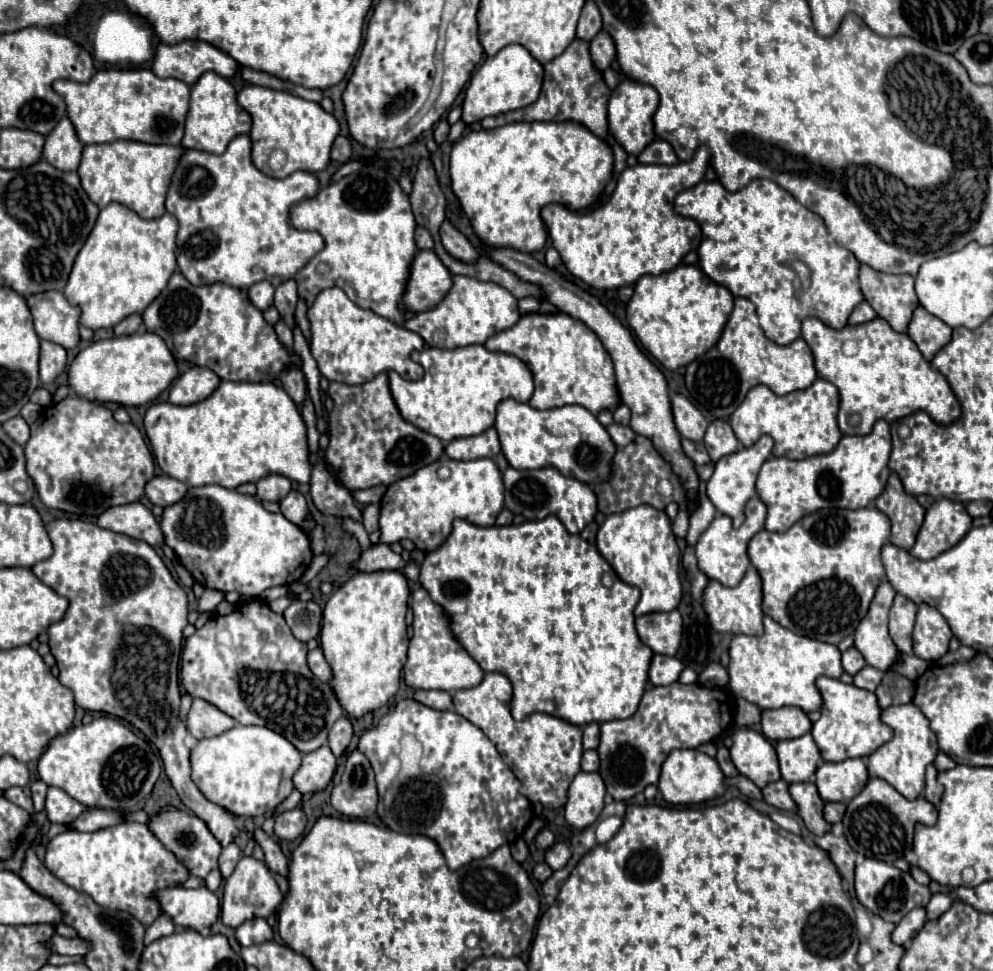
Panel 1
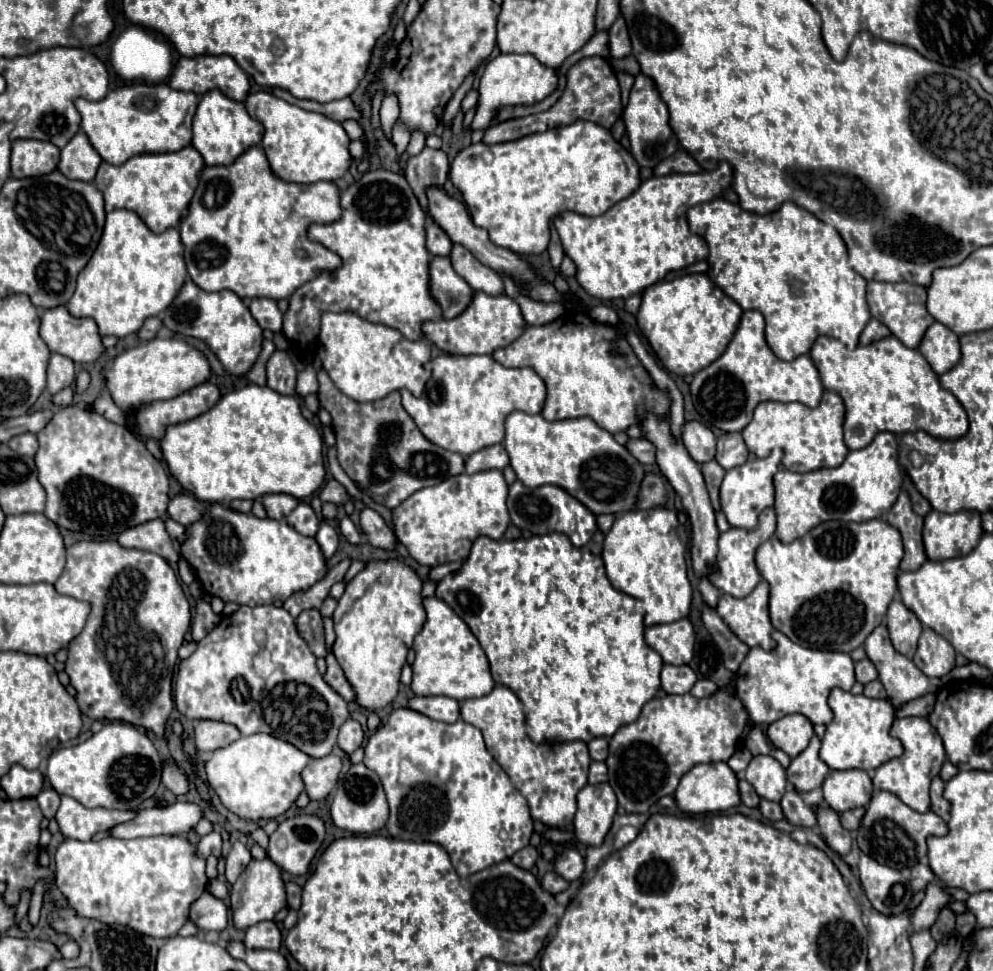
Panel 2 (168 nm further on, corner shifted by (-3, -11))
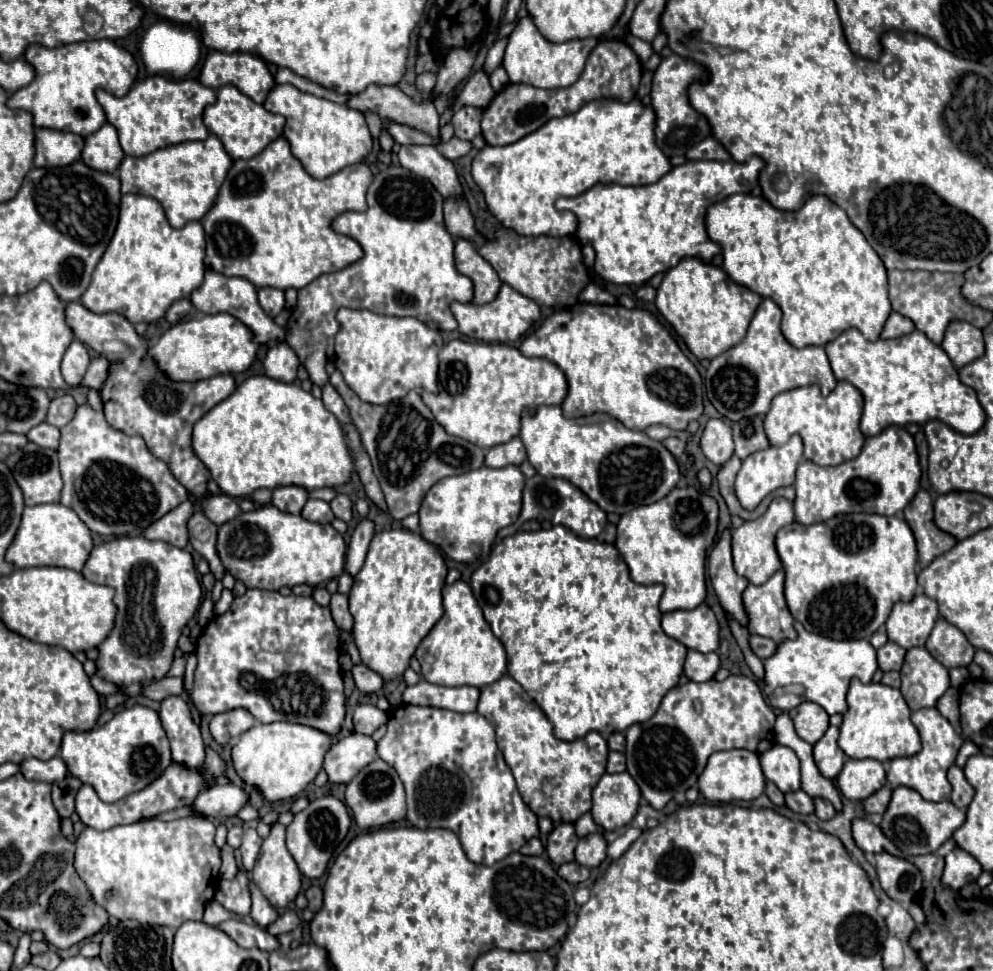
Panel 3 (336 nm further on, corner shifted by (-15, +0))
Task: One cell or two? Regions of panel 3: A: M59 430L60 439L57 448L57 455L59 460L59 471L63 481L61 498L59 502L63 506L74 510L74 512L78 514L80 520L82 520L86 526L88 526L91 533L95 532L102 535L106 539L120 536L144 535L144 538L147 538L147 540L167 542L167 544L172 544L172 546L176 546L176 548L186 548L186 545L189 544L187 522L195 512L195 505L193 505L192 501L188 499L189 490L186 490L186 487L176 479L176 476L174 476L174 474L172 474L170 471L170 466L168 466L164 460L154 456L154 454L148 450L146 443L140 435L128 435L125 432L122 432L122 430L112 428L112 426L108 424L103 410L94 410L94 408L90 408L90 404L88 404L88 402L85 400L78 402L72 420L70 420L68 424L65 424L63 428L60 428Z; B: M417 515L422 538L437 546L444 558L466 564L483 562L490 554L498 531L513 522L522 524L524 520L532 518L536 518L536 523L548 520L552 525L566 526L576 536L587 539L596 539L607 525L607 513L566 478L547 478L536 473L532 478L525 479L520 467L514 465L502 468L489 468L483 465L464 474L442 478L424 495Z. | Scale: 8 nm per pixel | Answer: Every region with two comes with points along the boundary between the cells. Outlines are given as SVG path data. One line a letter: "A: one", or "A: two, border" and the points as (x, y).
A: two, border (188, 499), (169, 509), (148, 525), (141, 532), (142, 534)
B: two, border (525, 479), (521, 492), (519, 521)

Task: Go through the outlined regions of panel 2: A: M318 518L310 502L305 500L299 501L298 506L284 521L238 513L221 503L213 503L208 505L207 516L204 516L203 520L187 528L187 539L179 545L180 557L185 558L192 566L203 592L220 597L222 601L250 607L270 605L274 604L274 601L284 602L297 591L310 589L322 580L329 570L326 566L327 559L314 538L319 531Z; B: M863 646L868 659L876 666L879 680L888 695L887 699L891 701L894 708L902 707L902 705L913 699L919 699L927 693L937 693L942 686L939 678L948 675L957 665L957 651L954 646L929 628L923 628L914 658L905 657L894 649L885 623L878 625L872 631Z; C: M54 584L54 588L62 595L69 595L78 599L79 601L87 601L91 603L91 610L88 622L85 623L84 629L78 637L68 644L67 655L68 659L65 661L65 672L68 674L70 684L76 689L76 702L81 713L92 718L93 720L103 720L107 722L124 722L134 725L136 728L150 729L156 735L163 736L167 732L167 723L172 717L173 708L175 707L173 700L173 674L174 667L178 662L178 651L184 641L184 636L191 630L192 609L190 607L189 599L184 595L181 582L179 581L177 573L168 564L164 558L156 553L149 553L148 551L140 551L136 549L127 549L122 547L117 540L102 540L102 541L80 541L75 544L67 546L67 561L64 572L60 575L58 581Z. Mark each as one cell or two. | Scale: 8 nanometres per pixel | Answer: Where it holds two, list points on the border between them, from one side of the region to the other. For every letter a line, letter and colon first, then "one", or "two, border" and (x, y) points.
A: two, border (284, 521), (298, 532), (313, 538)
B: two, border (914, 658), (914, 663), (925, 674), (938, 678)
C: one

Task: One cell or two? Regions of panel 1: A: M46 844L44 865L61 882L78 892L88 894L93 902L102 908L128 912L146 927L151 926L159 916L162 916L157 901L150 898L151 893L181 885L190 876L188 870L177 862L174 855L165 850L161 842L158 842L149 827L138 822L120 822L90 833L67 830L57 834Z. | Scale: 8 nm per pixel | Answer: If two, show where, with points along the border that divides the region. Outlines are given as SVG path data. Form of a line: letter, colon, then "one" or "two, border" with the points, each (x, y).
A: one

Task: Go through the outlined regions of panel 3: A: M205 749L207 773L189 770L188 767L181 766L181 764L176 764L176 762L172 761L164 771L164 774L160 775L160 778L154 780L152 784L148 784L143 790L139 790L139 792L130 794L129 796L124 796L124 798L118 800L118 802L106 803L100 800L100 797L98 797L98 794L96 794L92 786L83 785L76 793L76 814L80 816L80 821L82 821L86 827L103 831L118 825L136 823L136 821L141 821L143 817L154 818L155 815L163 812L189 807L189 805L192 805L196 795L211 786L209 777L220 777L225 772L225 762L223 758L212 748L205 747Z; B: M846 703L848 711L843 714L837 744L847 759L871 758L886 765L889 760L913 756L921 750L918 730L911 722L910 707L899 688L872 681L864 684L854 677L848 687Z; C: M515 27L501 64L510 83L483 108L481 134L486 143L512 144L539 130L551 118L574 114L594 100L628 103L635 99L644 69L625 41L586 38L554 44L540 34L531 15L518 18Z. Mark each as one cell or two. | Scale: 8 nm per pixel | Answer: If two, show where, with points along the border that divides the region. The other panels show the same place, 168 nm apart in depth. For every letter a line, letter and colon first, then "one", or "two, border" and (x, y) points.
A: one
B: one
C: two, border (598, 40), (587, 55), (583, 70), (570, 85), (543, 89), (525, 83), (510, 83)

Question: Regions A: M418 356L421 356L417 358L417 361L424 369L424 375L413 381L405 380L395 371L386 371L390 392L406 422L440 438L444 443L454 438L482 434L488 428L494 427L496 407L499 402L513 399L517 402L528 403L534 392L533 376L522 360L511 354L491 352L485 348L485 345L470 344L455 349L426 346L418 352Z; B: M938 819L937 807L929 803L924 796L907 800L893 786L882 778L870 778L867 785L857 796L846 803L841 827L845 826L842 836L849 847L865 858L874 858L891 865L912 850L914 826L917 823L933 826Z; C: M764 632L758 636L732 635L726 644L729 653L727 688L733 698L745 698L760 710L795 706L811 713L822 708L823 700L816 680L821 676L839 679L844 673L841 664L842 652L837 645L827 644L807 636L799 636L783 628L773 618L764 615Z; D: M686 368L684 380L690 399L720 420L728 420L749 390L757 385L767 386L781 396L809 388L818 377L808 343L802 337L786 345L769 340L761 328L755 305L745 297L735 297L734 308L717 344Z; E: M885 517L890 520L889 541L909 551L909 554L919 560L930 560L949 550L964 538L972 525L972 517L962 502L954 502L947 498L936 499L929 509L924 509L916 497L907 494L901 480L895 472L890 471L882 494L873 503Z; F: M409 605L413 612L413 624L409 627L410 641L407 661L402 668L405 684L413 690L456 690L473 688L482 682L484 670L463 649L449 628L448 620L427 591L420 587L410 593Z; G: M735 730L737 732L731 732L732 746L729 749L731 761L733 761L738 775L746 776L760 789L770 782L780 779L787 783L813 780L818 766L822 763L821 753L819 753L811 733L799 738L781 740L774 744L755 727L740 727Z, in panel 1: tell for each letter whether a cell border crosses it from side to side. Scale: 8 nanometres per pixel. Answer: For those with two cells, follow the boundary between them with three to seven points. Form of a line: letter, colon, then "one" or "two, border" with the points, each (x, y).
A: one
B: one
C: one
D: one
E: two, border (926, 509), (922, 524), (916, 533), (914, 544), (909, 550)
F: one
G: two, border (775, 744), (773, 746), (781, 778)

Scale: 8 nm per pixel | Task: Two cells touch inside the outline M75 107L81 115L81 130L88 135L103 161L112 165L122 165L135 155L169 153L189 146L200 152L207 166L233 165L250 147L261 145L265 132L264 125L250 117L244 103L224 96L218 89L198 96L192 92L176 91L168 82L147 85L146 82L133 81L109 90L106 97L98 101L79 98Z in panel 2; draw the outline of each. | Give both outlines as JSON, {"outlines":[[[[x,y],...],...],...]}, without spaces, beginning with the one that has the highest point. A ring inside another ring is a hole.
{"outlines":[[[[133,81],[133,83],[109,90],[106,97],[98,101],[79,98],[75,102],[75,107],[81,115],[81,130],[88,135],[90,143],[103,161],[112,165],[122,165],[135,155],[169,153],[191,146],[192,123],[198,103],[198,95],[192,92],[176,91],[168,82],[147,85],[146,82]]],[[[218,89],[199,96],[196,114],[192,123],[191,146],[200,152],[207,166],[233,165],[236,159],[250,147],[261,145],[264,137],[264,125],[252,119],[244,103],[234,101]]]]}

